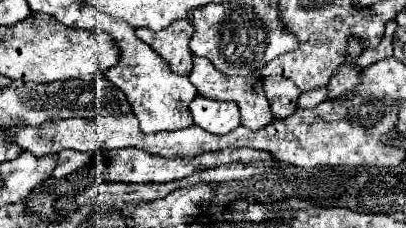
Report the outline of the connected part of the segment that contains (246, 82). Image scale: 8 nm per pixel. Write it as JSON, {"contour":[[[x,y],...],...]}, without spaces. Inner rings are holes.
{"contour":[[[194,57],[194,69],[190,73],[190,81],[194,83],[194,87],[198,89],[198,93],[202,97],[238,103],[240,115],[242,115],[242,125],[252,129],[252,131],[266,127],[272,119],[270,105],[268,105],[268,99],[266,99],[264,89],[262,89],[262,79],[258,79],[258,77],[224,77],[208,59]]]}

